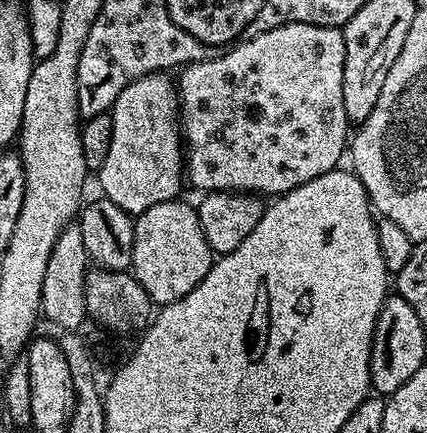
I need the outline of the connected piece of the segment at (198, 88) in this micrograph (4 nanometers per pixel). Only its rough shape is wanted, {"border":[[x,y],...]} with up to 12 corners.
{"border":[[339,28],[178,73],[185,176],[267,198],[340,167]]}

